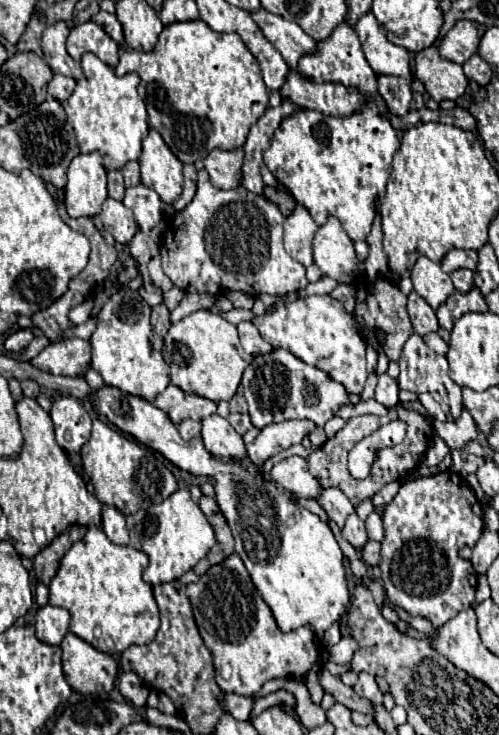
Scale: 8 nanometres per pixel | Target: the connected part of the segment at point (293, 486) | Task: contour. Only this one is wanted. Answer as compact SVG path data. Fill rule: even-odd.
M290 456L274 464L270 478L294 496L318 498L318 494L322 492L320 482L308 472L308 464L300 456Z

